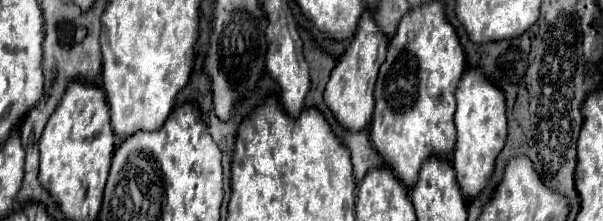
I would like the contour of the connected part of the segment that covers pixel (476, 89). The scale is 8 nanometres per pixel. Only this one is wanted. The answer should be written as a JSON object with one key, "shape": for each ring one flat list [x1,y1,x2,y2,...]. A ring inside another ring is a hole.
{"shape":[[478,68,466,70,466,74,458,82,456,90,456,150,452,158,452,168,456,172,456,180,466,198,476,198,496,168,496,158,506,142,506,102,502,90,490,84]]}

